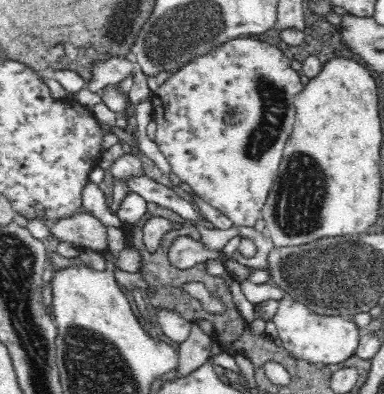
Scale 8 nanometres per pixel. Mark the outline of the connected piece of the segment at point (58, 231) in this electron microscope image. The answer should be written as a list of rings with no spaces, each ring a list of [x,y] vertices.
[[[84,212],[49,224],[49,236],[59,243],[69,242],[78,248],[100,251],[108,245],[107,229],[107,225]]]

